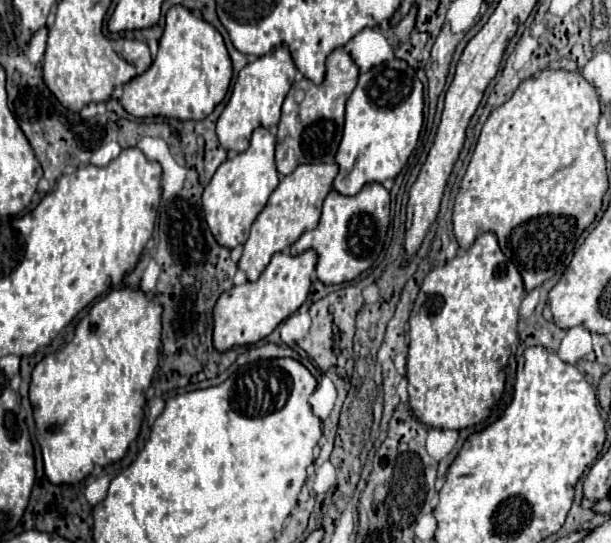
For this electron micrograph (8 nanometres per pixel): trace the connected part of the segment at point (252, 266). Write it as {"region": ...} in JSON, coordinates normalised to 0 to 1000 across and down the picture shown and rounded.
{"region":[[[520,300],[520,304],[491,304],[478,322],[468,322],[455,344],[445,352],[435,381],[426,389],[419,407],[412,411],[409,436],[399,448],[399,466],[390,481],[390,495],[396,495],[409,517],[419,517],[422,506],[442,484],[442,473],[455,462],[471,459],[498,425],[514,422],[524,403],[524,385],[530,363],[543,348],[543,333],[553,322],[550,300]]]}

